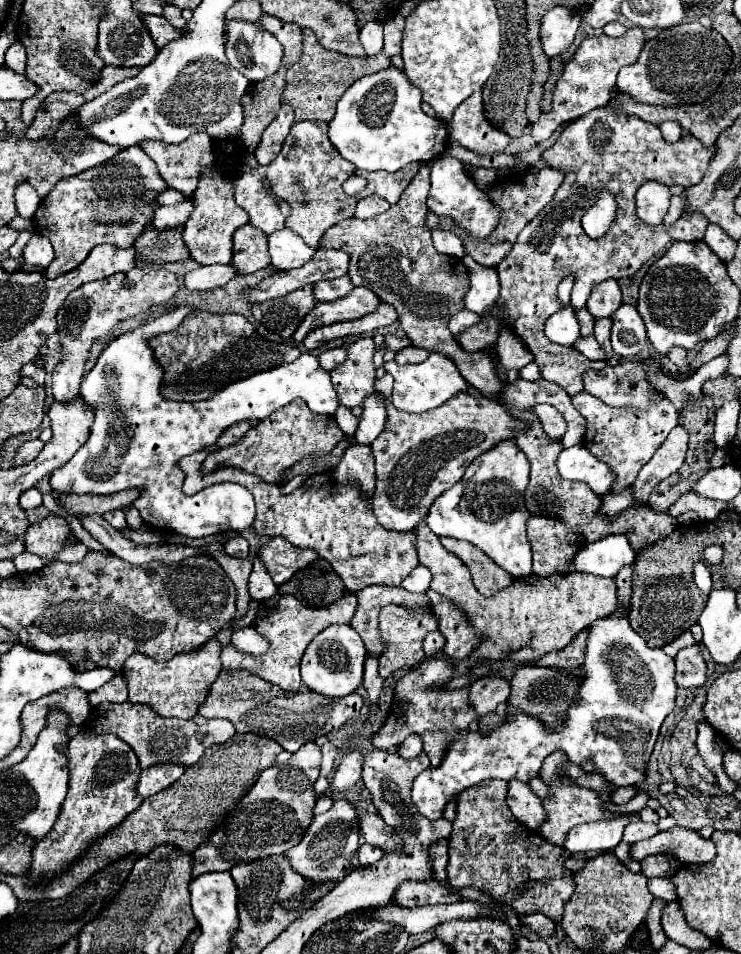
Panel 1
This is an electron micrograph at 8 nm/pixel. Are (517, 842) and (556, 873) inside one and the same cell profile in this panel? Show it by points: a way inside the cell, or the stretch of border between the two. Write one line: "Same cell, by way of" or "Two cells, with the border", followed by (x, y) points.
Same cell, by way of (534, 857)

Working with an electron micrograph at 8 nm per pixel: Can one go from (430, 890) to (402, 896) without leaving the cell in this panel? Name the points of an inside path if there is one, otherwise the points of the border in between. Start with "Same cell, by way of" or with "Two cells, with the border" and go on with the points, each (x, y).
Same cell, by way of (425, 889)

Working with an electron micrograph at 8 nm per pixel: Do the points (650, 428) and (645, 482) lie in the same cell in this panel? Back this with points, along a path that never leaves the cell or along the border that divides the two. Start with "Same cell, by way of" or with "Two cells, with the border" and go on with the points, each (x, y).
Two cells, with the border (633, 486), (639, 471), (665, 442), (669, 433), (680, 424)

